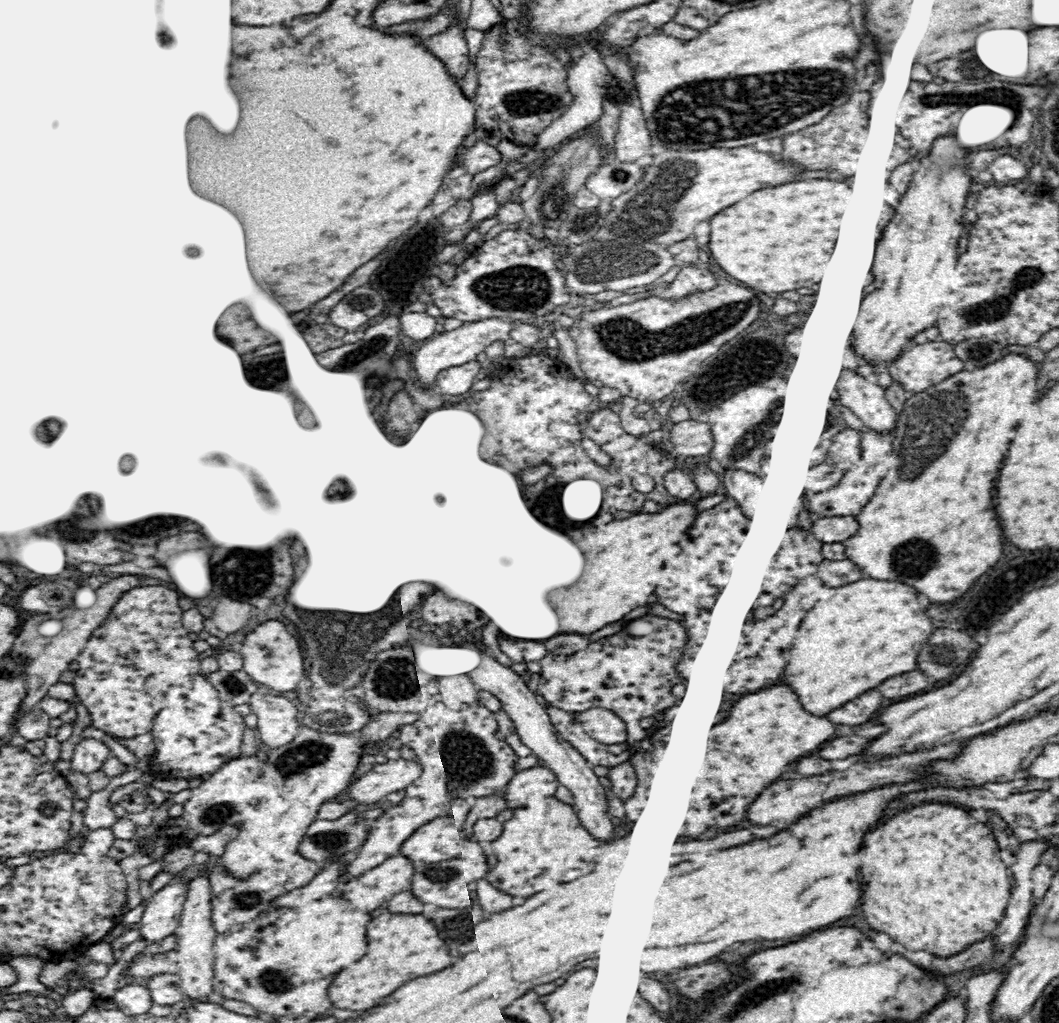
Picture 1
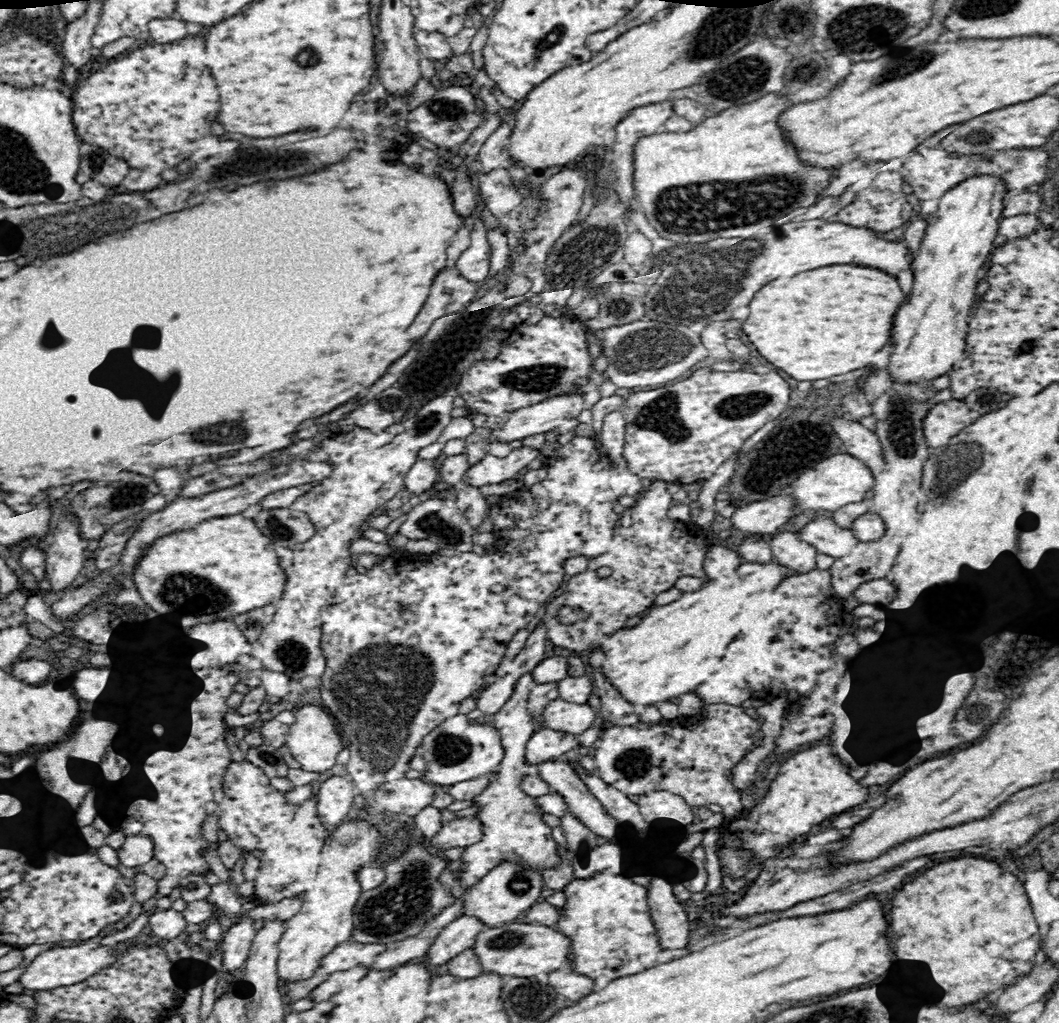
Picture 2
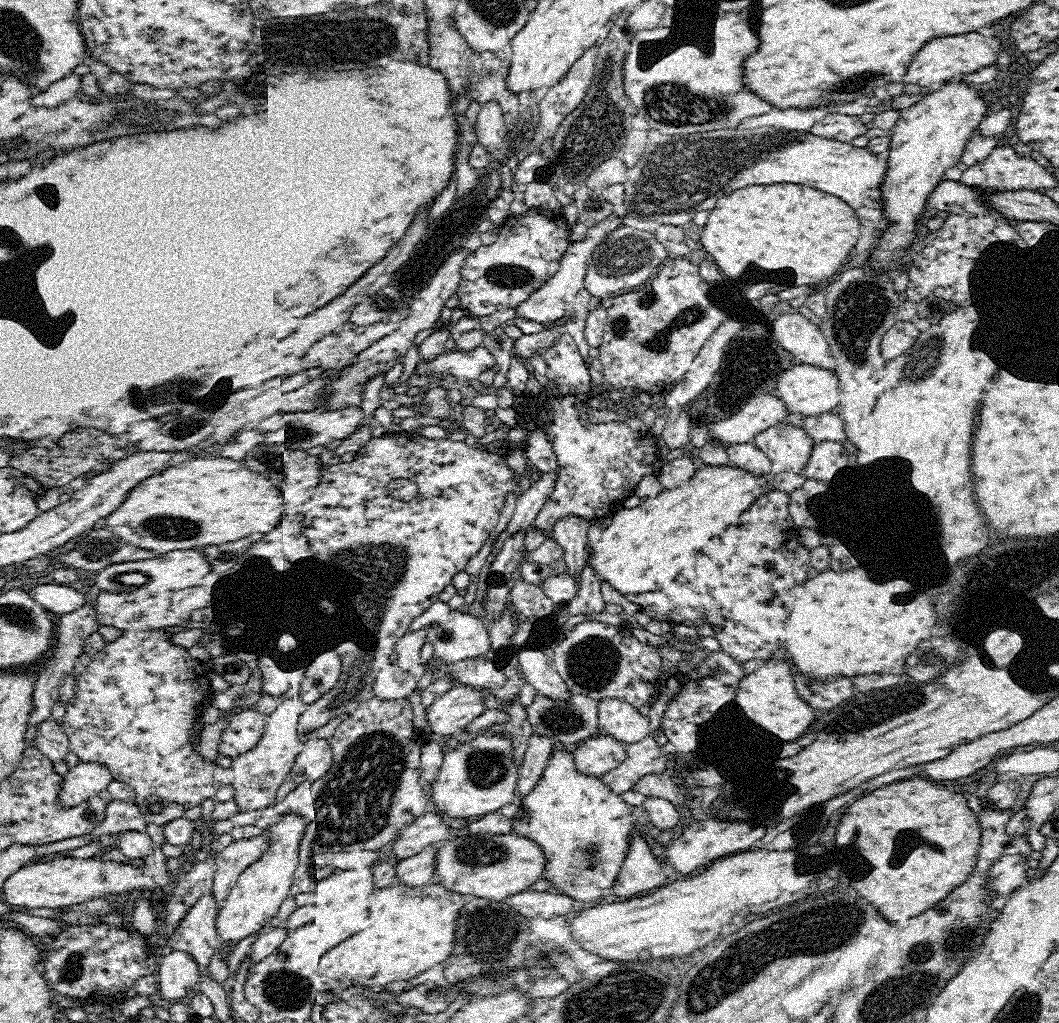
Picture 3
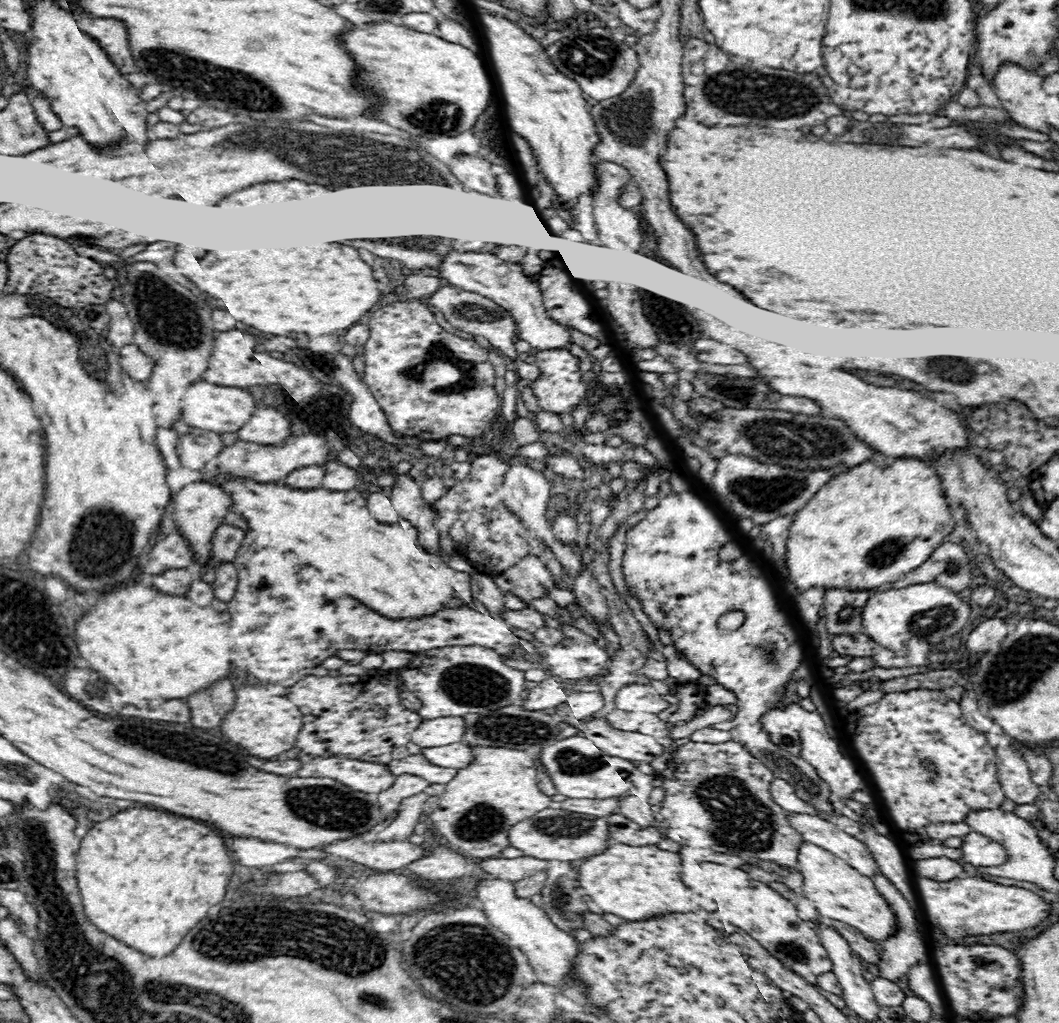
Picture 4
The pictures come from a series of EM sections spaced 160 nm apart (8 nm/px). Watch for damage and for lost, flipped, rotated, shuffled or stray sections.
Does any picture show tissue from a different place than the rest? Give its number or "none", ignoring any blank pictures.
none

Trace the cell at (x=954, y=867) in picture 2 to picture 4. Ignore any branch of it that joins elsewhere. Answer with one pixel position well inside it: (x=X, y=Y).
(x=148, y=877)

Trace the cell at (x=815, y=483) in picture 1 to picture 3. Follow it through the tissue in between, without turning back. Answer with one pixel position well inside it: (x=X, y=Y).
(x=790, y=447)

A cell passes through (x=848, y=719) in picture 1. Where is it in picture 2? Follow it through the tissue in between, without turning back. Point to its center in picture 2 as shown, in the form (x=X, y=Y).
(x=879, y=774)

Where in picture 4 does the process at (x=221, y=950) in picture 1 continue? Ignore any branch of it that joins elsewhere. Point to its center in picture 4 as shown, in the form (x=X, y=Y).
(x=726, y=891)

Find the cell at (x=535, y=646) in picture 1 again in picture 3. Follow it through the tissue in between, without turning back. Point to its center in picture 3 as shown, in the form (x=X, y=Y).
(x=532, y=602)

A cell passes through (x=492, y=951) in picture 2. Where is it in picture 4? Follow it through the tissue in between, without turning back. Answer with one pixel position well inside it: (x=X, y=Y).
(x=554, y=834)

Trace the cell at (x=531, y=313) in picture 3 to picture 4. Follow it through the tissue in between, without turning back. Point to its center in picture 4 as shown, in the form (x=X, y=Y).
(x=477, y=271)

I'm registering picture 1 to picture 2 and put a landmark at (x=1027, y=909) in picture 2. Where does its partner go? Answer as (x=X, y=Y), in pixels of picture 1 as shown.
(x=994, y=847)

